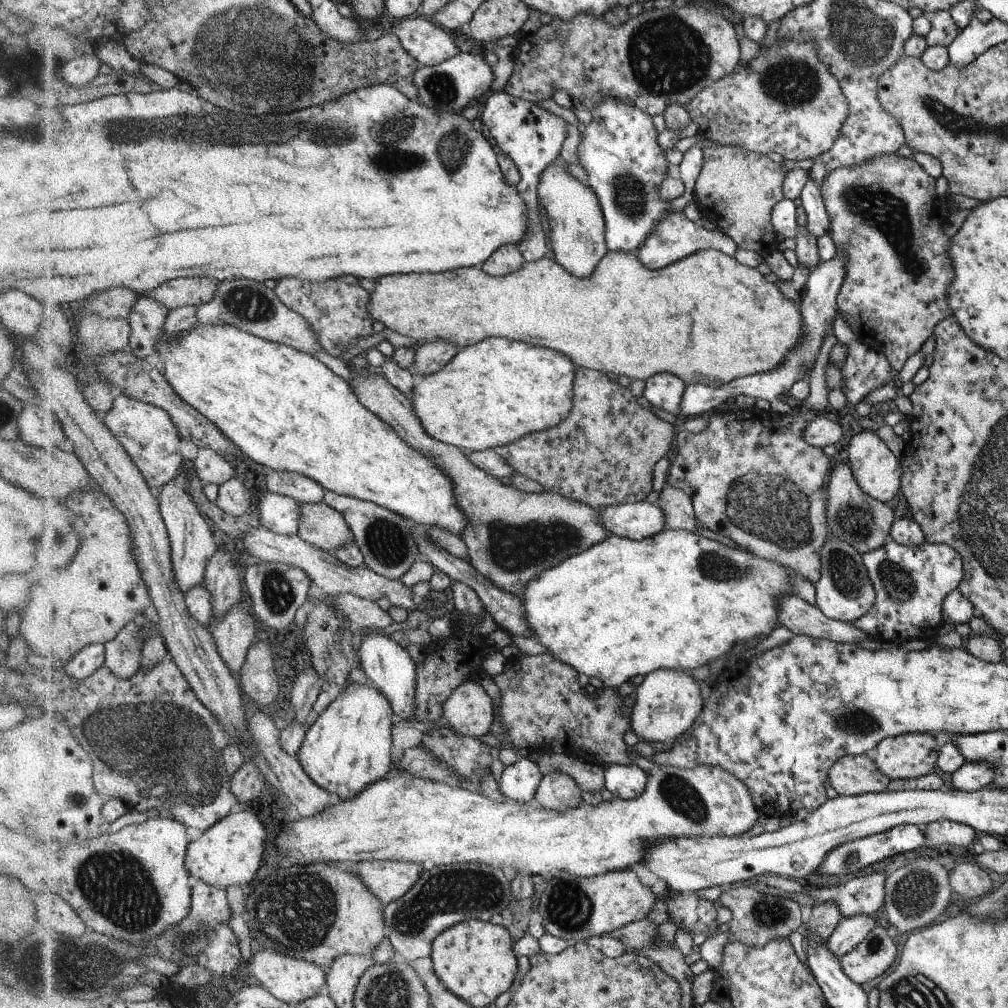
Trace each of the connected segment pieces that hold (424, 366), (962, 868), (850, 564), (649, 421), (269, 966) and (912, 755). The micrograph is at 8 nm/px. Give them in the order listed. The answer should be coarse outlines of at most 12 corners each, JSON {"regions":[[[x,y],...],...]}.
{"regions":[[[449,341],[421,343],[414,370],[424,377],[438,373],[456,349]],[[969,858],[949,883],[969,902],[990,892],[993,873]],[[833,538],[823,546],[815,605],[853,623],[875,606],[863,555]],[[578,367],[572,414],[495,451],[593,509],[646,501],[674,426]],[[257,951],[236,976],[252,974],[292,1005],[325,990],[316,963]],[[930,733],[888,737],[871,753],[892,779],[937,772]]]}

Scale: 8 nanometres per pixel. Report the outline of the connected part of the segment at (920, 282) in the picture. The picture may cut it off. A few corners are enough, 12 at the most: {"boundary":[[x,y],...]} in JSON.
{"boundary":[[896,153],[830,170],[837,308],[896,374],[953,270],[936,179]]}

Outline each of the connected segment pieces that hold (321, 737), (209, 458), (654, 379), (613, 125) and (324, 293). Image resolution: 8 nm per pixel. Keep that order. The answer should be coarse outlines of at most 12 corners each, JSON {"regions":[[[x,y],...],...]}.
{"regions":[[[367,679],[307,727],[296,757],[336,799],[392,768],[392,702]],[[199,449],[194,466],[203,483],[220,487],[239,475],[228,458]],[[676,375],[645,380],[643,396],[675,417],[686,392]],[[601,101],[578,147],[610,251],[646,241],[670,201],[651,116]],[[284,278],[279,297],[341,357],[374,334],[371,294],[336,280]]]}

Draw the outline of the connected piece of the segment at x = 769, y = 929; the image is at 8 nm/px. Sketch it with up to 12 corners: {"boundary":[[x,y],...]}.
{"boundary":[[752,886],[723,891],[730,941],[760,946],[802,931],[800,905]]}

